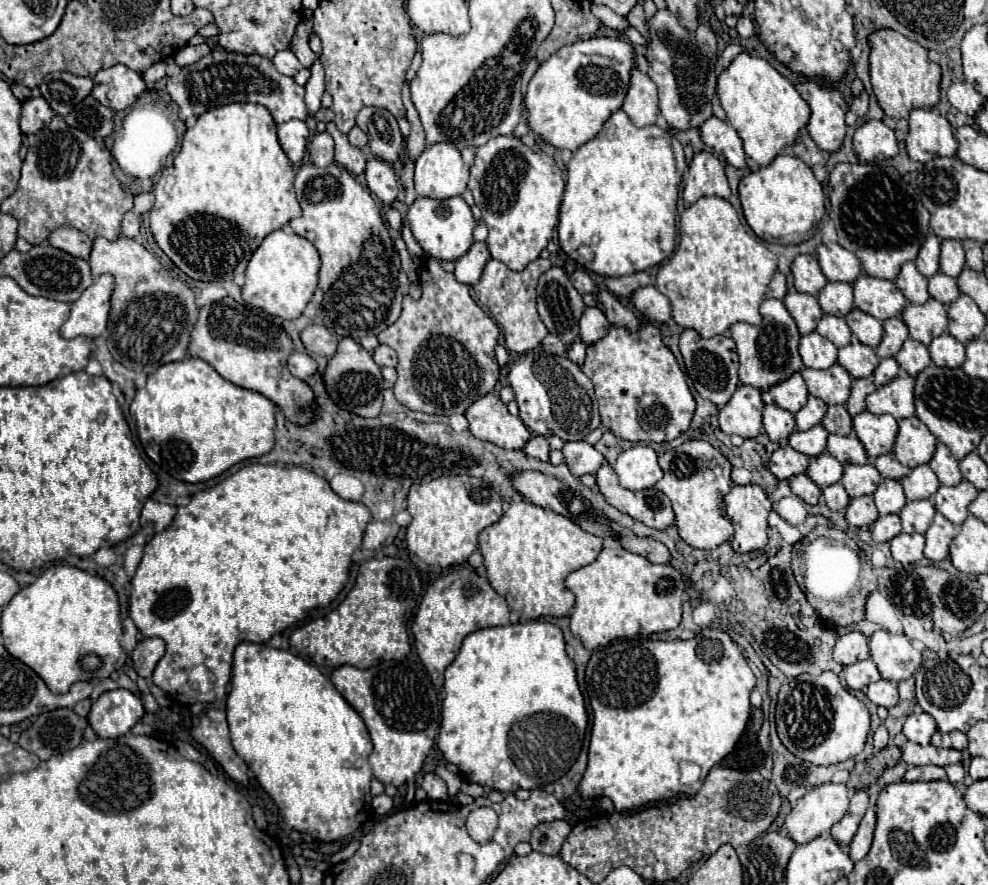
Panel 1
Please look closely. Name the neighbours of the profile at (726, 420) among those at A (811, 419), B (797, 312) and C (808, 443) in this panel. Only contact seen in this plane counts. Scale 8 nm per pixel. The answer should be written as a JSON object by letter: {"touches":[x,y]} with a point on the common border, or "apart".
{"A":"apart","B":"apart","C":"apart"}

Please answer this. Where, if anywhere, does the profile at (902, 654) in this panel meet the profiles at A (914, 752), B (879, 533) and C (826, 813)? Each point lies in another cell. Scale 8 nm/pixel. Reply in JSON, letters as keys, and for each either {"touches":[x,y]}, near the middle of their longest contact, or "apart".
{"A":"apart","B":"apart","C":"apart"}

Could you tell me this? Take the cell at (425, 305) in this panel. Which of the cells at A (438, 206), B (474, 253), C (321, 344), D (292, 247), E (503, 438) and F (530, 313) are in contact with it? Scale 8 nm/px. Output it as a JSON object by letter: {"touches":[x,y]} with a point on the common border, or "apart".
{"A":{"touches":[434,258]},"B":{"touches":[460,281]},"C":"apart","D":"apart","E":{"touches":[477,399]},"F":{"touches":[487,312]}}

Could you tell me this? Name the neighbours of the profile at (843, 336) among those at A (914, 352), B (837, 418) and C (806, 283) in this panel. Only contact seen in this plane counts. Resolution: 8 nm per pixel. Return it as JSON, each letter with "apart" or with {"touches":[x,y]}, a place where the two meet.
{"A":"apart","B":"apart","C":"apart"}

